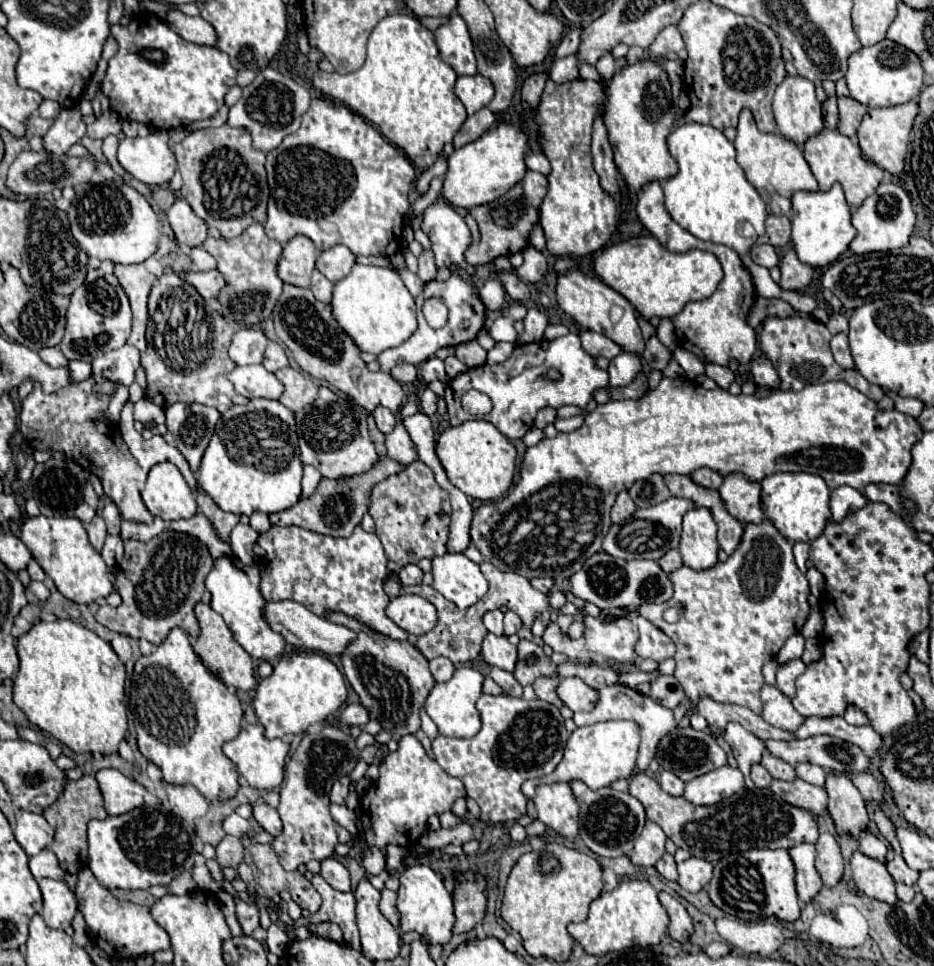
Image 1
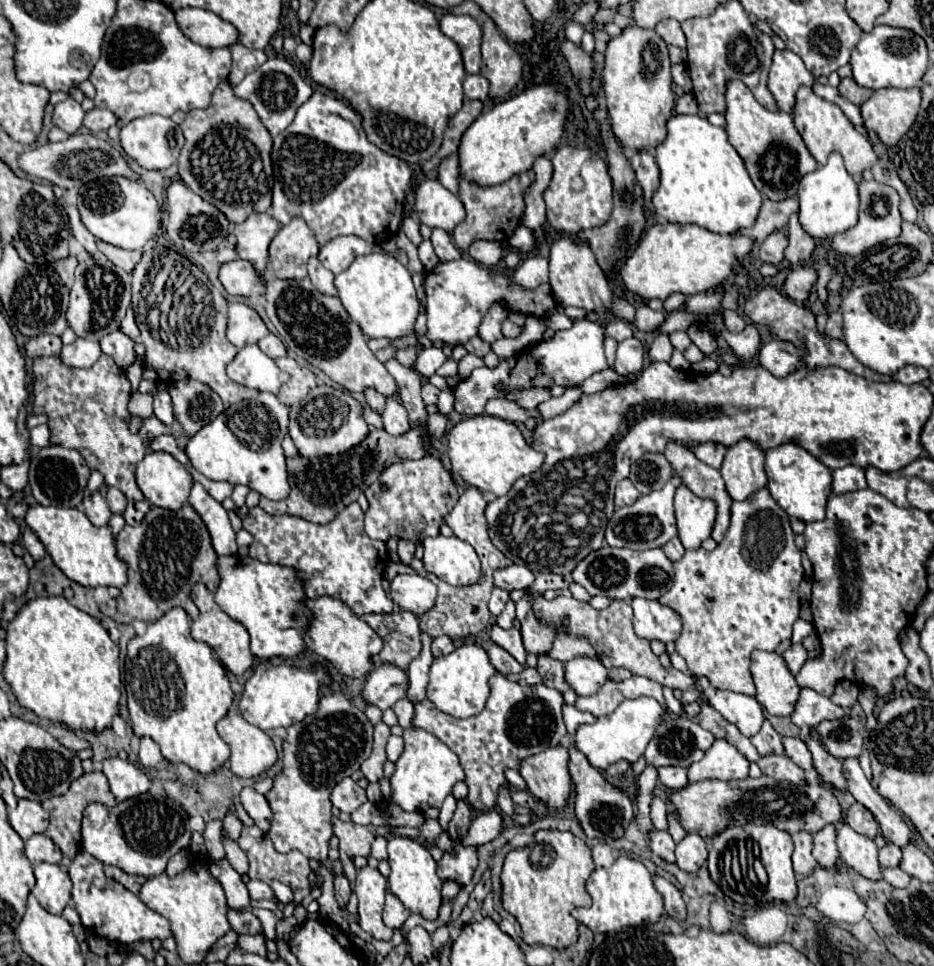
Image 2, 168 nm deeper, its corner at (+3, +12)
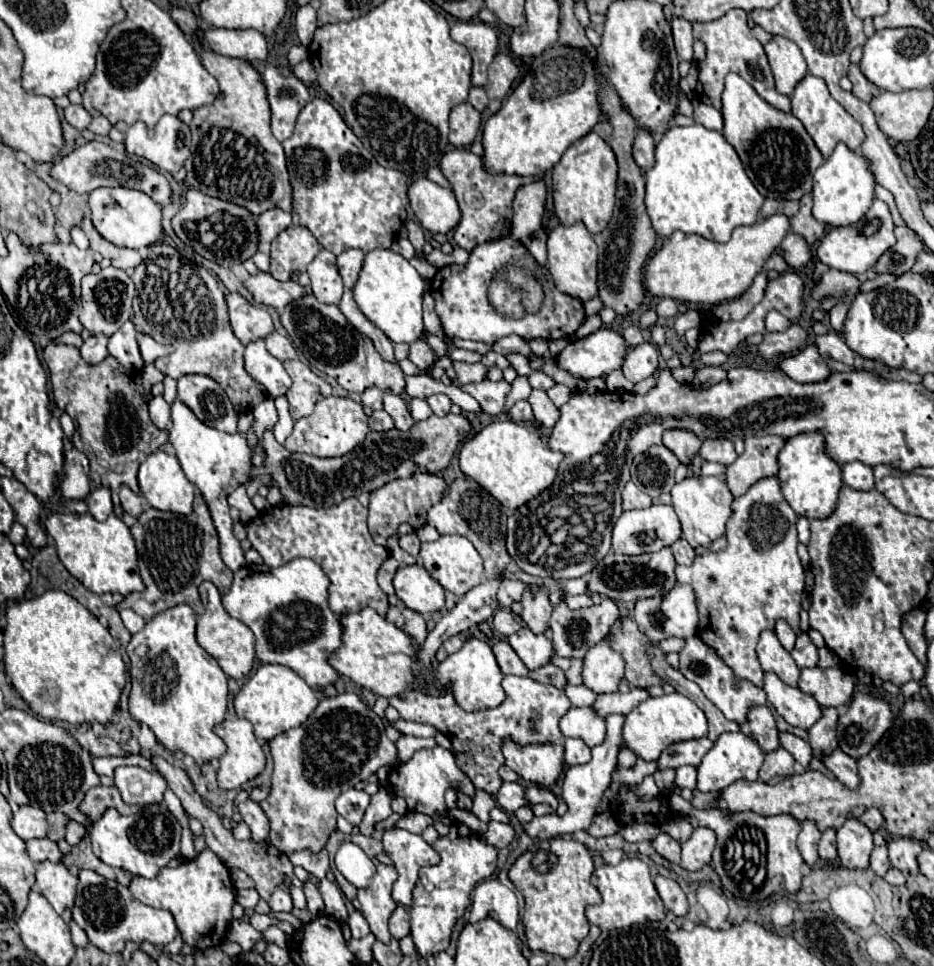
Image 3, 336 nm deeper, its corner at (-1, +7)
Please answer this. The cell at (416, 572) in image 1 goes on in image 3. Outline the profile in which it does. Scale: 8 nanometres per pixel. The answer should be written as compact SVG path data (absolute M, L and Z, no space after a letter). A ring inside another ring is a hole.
M411 532L411 534L405 534L405 536L399 536L399 546L405 550L405 552L409 552L411 556L419 556L419 546L421 546L421 542L419 542L419 538L417 538L417 534L415 532Z

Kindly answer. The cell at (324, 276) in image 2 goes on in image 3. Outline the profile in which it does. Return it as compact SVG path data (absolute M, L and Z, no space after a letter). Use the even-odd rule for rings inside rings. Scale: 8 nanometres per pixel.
M321 248L307 268L311 278L311 290L315 298L323 304L339 304L343 294L343 282L337 272L335 258L337 256L331 250Z

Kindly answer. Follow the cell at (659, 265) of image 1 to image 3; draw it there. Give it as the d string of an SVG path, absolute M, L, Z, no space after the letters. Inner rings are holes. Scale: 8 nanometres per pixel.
M773 214L751 226L739 226L725 244L705 240L697 234L675 232L645 266L645 286L653 296L667 296L681 302L719 304L723 300L735 300L753 284L787 232L789 218L785 214Z

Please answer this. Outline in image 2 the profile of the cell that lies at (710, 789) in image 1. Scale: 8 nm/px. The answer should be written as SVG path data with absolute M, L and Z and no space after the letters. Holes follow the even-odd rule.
M717 739L707 751L705 757L689 767L689 783L719 779L745 779L749 771L749 761L727 741Z

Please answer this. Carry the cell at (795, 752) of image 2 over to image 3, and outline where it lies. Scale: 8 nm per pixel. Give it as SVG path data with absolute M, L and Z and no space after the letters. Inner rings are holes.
M781 732L779 734L779 742L803 768L809 766L811 758L813 758L813 750L811 750L807 740L803 740L803 738L795 736L795 734L789 734L789 732Z

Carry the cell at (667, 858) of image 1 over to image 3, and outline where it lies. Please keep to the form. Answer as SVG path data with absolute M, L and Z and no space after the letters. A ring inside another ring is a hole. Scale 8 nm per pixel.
M659 832L659 836L653 840L653 848L669 862L681 860L681 844L677 840L673 840L667 832Z

